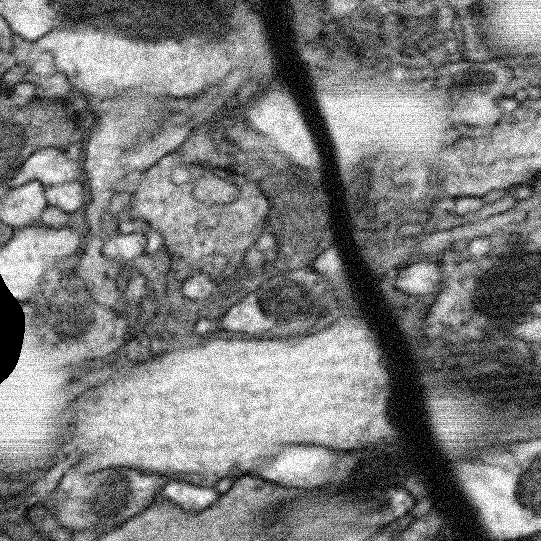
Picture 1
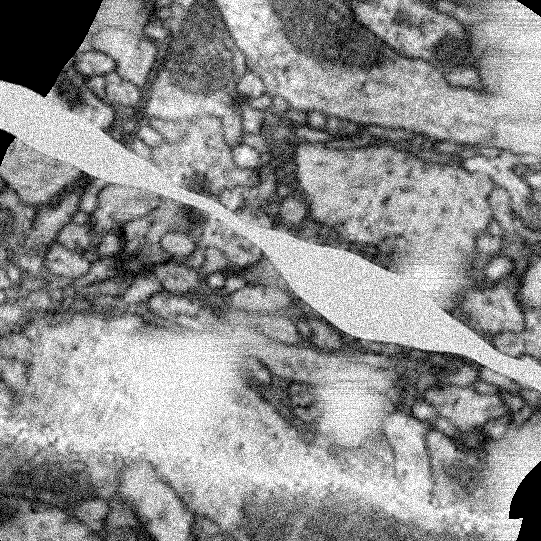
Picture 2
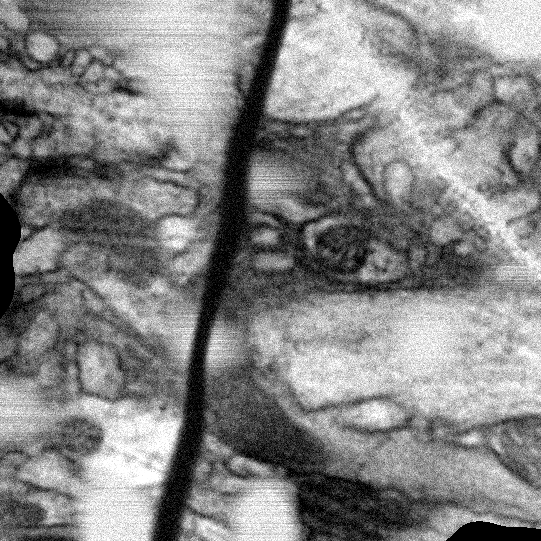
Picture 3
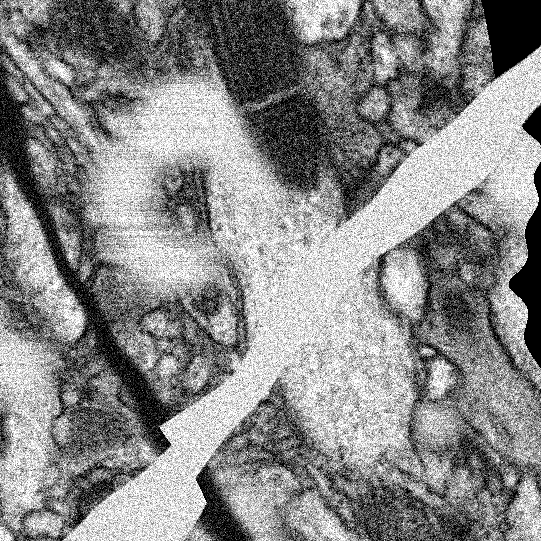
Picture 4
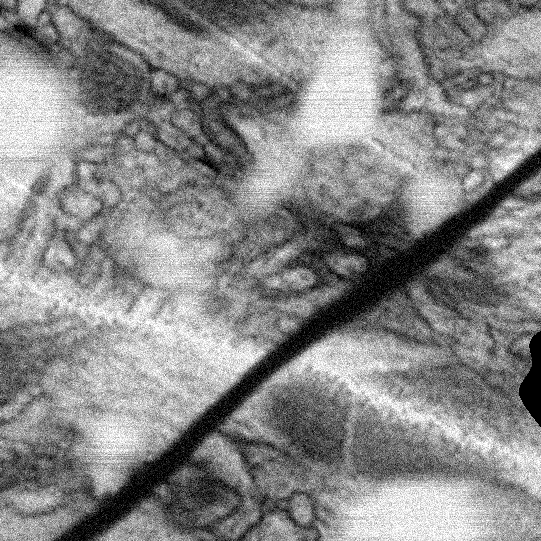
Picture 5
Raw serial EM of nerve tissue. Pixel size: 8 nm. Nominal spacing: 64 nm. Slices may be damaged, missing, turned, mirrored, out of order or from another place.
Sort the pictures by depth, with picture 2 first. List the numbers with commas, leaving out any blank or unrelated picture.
2, 5, 4, 1, 3

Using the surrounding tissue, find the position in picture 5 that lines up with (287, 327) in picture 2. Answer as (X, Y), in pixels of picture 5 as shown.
(302, 273)

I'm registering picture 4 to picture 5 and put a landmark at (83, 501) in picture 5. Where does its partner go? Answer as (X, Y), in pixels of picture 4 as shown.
(472, 390)

